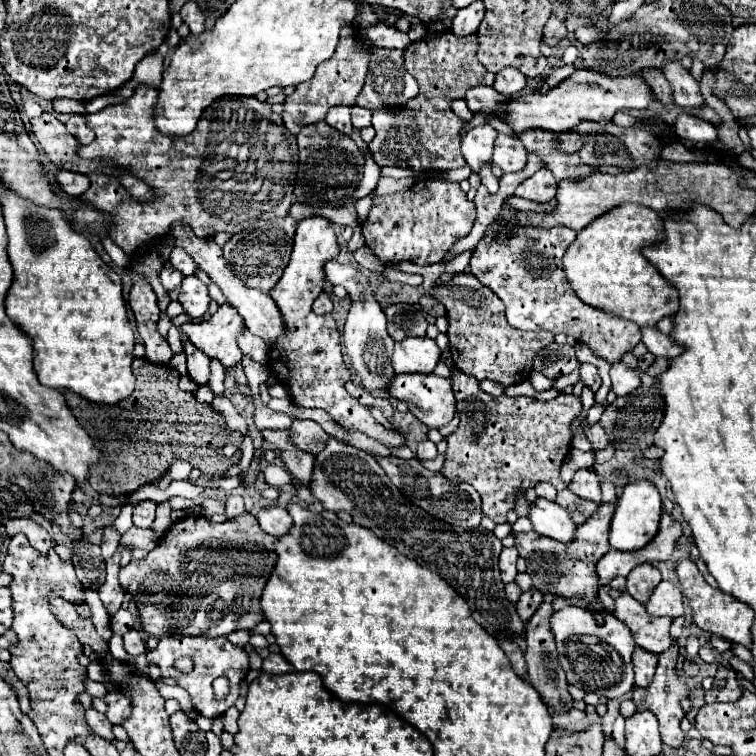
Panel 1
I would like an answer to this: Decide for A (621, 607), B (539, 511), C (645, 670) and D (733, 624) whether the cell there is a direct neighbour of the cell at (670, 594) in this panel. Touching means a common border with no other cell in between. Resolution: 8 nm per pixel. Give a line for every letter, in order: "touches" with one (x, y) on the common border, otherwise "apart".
A: touches (655, 615)
B: apart
C: apart
D: touches (682, 592)

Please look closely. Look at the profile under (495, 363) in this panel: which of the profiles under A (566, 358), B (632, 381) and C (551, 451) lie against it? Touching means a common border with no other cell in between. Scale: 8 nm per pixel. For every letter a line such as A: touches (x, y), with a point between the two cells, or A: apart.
A: touches (535, 356)
B: apart
C: touches (467, 374)

